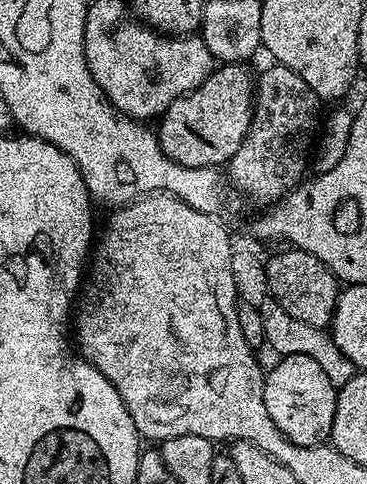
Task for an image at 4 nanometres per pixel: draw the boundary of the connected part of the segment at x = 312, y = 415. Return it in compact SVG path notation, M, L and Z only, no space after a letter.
M308 356L279 357L264 378L264 404L268 404L268 416L272 416L272 424L297 446L321 446L329 439L337 399L338 387L328 380L324 368Z

